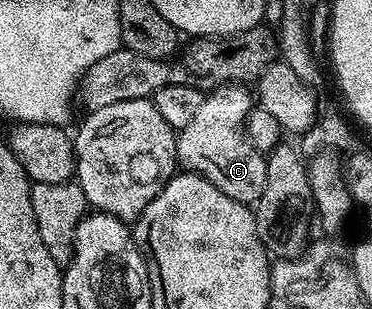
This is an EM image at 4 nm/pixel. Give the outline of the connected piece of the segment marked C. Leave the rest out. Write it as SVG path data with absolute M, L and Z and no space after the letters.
M221 85L204 96L198 113L190 123L179 128L176 137L176 157L185 172L201 175L210 185L222 189L226 197L239 203L255 204L266 185L267 158L254 150L244 129L244 121L254 106L244 85Z

